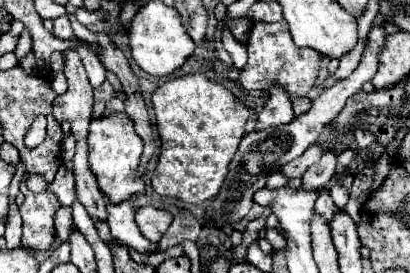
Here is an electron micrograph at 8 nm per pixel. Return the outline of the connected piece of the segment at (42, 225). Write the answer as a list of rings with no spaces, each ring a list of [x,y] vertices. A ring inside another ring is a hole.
[[[20,184],[20,192],[26,196],[20,206],[22,216],[22,246],[32,250],[48,250],[54,242],[54,214],[60,208],[54,192],[32,194],[26,184]]]

